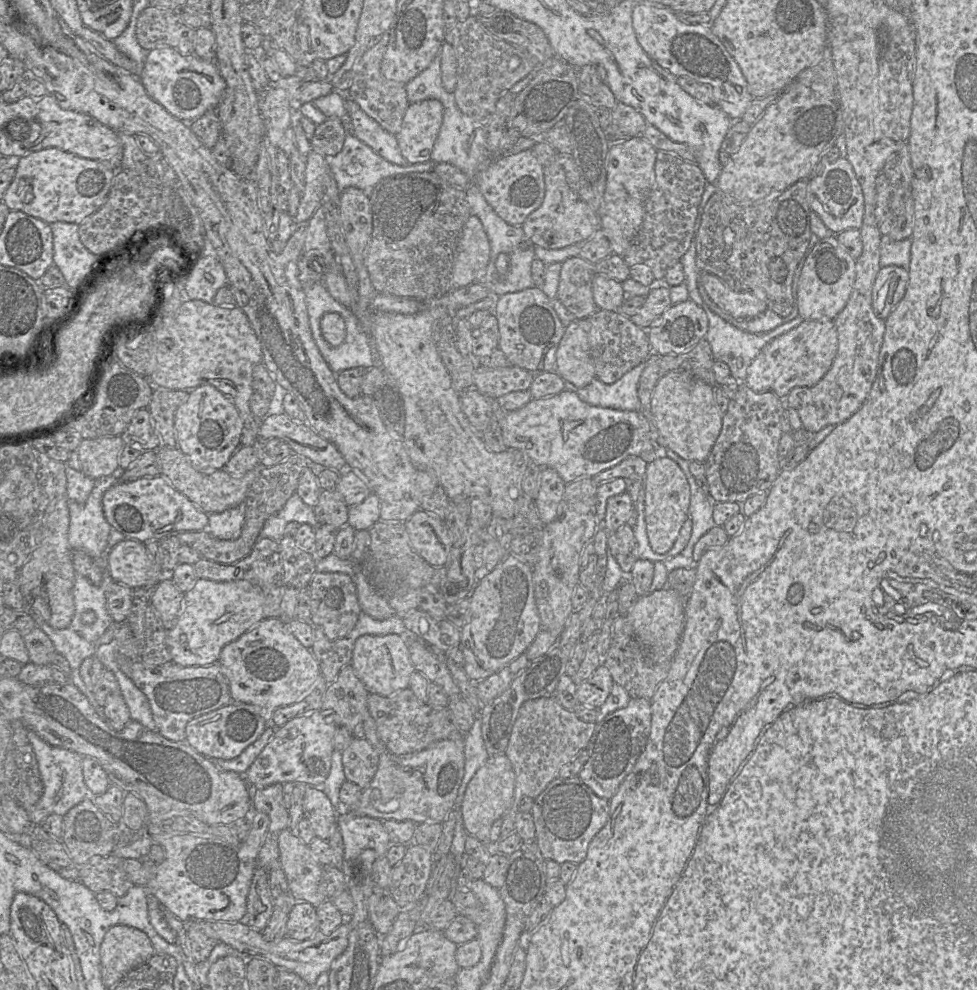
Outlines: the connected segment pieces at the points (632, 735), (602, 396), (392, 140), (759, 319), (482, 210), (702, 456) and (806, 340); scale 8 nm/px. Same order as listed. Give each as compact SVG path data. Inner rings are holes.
M631 697L626 707L594 722L595 729L585 749L587 761L578 777L598 796L610 800L635 767L649 738L651 713L651 700Z
M645 362L634 367L612 384L605 384L595 378L587 386L577 388L566 381L565 389L576 393L582 401L592 406L640 411L638 383L644 368Z
M345 99L345 108L348 113L348 134L355 136L393 164L403 166L408 163L401 154L394 134L369 117L353 100Z
M698 281L698 291L700 291L700 295L703 301L709 306L709 308L718 316L720 316L723 320L733 325L734 327L737 327L741 330L754 334L769 332L778 327L779 325L786 323L792 320L793 318L799 316L797 309L797 302L796 299L794 299L793 308L786 317L780 316L776 312L767 309L762 314L752 319L736 319L731 315L727 314L726 312L724 312L718 305L716 305L713 302L713 300L704 290L704 288L699 285L699 281Z
M471 183L465 190L465 194L471 215L479 218L488 237L490 244L490 259L495 260L501 253L505 253L509 257L509 266L505 275L503 275L498 282L485 285L490 294L499 297L507 293L519 292L535 286L531 275L531 264L536 258L534 245L529 242L521 226L511 226L502 220L489 206L475 184Z
M685 371L668 372L654 388L651 411L660 448L670 449L688 461L707 460L721 432L724 415L717 406L712 386Z
M804 320L770 341L747 368L745 383L755 392L773 392L785 399L796 387L817 384L831 367L837 352L834 320Z

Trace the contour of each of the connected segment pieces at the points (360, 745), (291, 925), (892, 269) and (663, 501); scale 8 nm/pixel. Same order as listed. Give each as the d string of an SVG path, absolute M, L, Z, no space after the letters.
M354 736L341 754L346 781L367 788L378 768L379 751L364 737Z
M295 902L288 916L285 937L302 941L318 931L316 908L306 902Z
M895 265L881 267L874 284L872 308L885 320L905 295L909 282L908 269Z
M659 456L647 465L644 475L644 517L650 547L658 554L669 551L689 518L690 486L679 465L666 456Z

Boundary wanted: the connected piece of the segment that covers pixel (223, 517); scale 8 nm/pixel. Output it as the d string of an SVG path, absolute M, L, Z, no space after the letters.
M243 502L223 512L209 514L209 521L205 531L220 540L235 540L242 533L244 518Z

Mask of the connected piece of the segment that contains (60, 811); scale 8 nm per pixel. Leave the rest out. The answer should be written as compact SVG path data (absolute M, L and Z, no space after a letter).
M28 728L27 737L35 752L43 783L43 794L40 800L28 810L31 823L40 825L43 819L51 814L57 814L63 817L75 805L85 799L93 798L83 778L83 756L73 751L48 744Z

